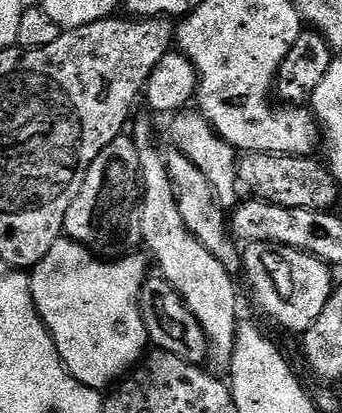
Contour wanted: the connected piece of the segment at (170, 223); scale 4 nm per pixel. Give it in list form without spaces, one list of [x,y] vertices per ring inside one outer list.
[[[153,148],[140,149],[141,154],[141,207],[137,217],[139,240],[157,263],[160,279],[165,280],[181,296],[187,310],[205,331],[207,356],[211,361],[228,369],[237,337],[237,284],[229,272],[197,241],[195,234],[183,226],[183,216],[177,209],[177,194],[169,180],[166,161]]]

